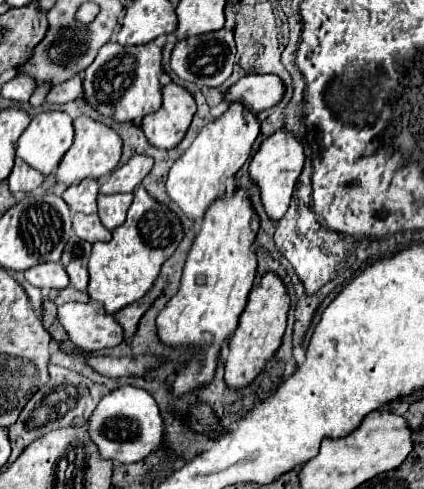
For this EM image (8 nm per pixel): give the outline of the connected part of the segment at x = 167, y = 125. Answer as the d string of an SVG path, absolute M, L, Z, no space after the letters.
M169 82L163 86L163 104L157 112L143 118L143 132L155 148L175 148L195 114L195 98L183 86Z

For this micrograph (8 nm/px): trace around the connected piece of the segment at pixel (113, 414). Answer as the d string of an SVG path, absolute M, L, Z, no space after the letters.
M121 386L99 402L89 420L89 432L103 458L111 458L115 464L131 464L147 458L163 444L163 418L147 390Z

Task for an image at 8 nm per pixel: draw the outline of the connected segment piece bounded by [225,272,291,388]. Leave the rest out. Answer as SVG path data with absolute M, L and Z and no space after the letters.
M267 272L257 278L257 284L249 292L247 306L239 316L239 326L229 344L229 356L225 360L225 382L231 388L241 388L255 380L255 376L263 370L267 360L277 352L281 346L281 338L287 326L287 312L291 306L291 298L283 280L275 272Z

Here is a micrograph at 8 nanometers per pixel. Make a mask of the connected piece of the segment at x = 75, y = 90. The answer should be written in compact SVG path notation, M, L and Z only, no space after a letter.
M75 74L75 78L69 78L67 82L61 82L59 86L55 86L47 94L47 102L49 104L65 104L65 102L77 100L81 96L83 96L83 80L79 74Z

